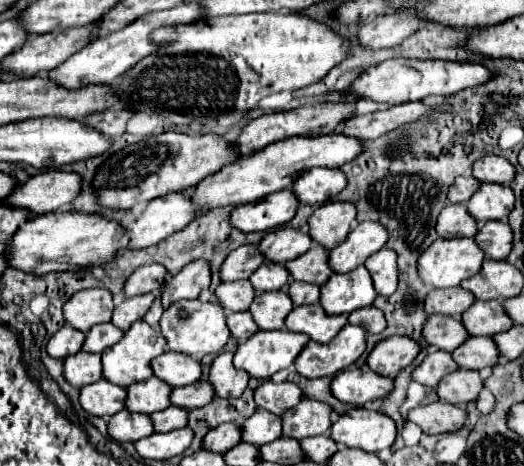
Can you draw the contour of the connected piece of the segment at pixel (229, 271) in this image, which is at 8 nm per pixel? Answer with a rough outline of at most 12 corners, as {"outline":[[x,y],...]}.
{"outline":[[255,244],[227,256],[221,280],[247,280],[265,262]]}

